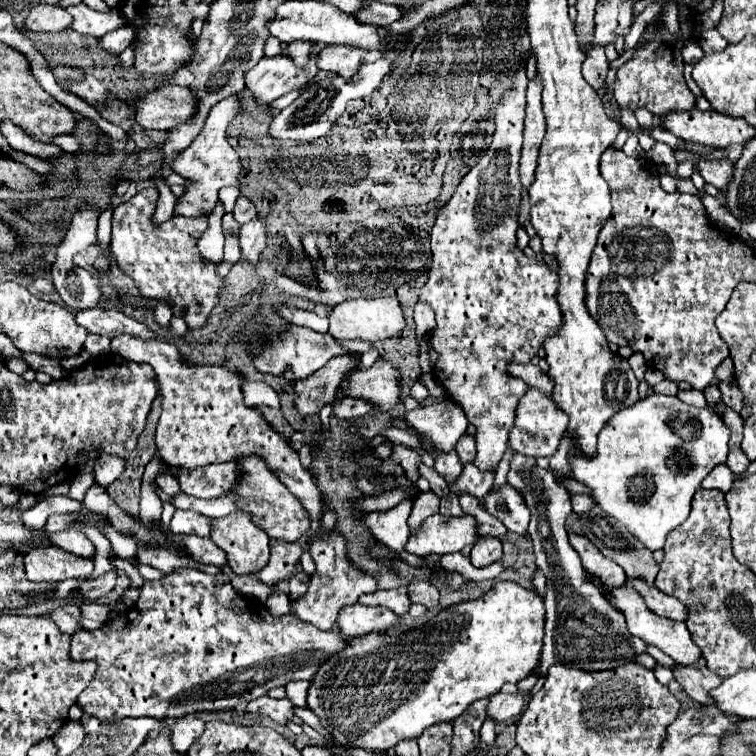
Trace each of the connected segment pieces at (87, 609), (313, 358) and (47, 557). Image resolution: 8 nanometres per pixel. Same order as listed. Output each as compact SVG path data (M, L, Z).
M94 602L80 606L82 616L90 618L90 620L96 620L96 622L106 622L108 610L110 610L110 606L100 606L100 604L94 604Z
M290 326L286 332L274 334L274 340L268 342L264 350L254 356L254 366L264 374L274 374L274 376L280 374L286 380L294 382L294 380L302 380L310 376L312 372L322 368L328 362L328 358L338 354L352 354L352 352L340 348L330 334L320 334L304 326Z
M32 548L24 558L26 576L30 580L66 580L74 576L88 576L94 568L92 560L74 556L62 548Z

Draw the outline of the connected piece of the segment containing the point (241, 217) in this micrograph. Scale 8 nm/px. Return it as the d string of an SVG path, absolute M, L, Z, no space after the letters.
M238 198L232 214L234 214L234 218L236 218L240 224L246 224L246 222L250 222L250 220L256 216L256 210L254 210L254 204L252 204L248 198Z

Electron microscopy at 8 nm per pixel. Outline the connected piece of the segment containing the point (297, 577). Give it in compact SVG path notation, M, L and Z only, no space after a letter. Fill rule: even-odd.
M302 570L290 578L290 582L288 582L290 598L300 596L302 592L306 592L306 588L308 588L308 582L306 582L306 580L308 580L308 574L306 574L306 572L302 572Z

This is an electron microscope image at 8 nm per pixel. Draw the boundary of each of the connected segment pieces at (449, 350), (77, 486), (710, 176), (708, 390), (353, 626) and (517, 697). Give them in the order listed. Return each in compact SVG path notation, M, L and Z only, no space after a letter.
M520 64L516 76L514 76L514 84L512 90L504 92L498 106L496 106L496 132L492 136L492 144L486 150L486 154L482 156L482 160L462 178L462 182L458 184L454 196L440 208L438 216L436 216L436 224L430 232L432 238L432 264L430 264L430 272L428 272L428 282L420 288L420 302L426 302L432 306L434 314L436 314L436 328L432 330L430 336L430 344L432 348L438 352L438 360L436 366L432 368L434 376L444 384L444 388L448 390L448 394L454 398L454 402L458 402L462 406L462 410L468 416L468 422L472 422L476 426L476 464L478 468L496 468L506 444L508 444L508 434L510 428L514 426L514 418L516 418L516 408L518 408L518 400L526 394L528 386L526 384L518 384L518 380L510 374L506 374L506 366L512 362L530 362L538 350L542 348L542 340L546 336L550 336L550 332L554 332L554 328L558 328L558 324L562 324L562 316L558 312L558 302L554 302L554 290L558 288L558 274L542 260L542 258L528 258L516 244L516 230L518 230L518 212L520 212L520 200L522 200L522 182L520 182L520 148L522 148L522 122L524 122L524 106L526 106L526 74L524 74L524 64Z
M88 472L88 474L78 474L72 482L70 482L70 490L68 490L68 496L74 498L74 500L82 500L86 490L90 488L90 484L94 484L94 474Z
M700 160L696 162L696 168L702 178L720 192L726 192L730 178L734 178L734 164L730 160Z
M706 386L704 388L704 396L706 396L706 402L708 402L708 408L714 408L716 404L720 404L722 402L722 394L720 394L720 390L718 390L718 386Z
M346 606L338 616L338 626L346 638L360 638L372 632L384 634L388 628L396 626L400 618L382 606Z
M518 690L516 694L494 694L492 700L490 700L490 706L488 706L488 716L492 716L496 722L502 722L502 720L510 720L510 718L516 718L522 708L524 708L524 702L526 698L530 698L530 690L522 692Z

